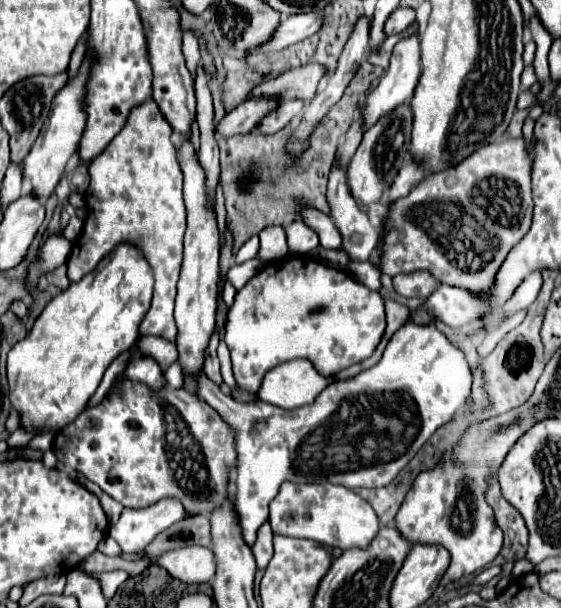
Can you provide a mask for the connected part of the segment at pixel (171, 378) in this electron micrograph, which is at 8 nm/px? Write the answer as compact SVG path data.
M178 361L174 362L164 373L164 377L168 385L172 388L180 388L183 386L183 372Z

